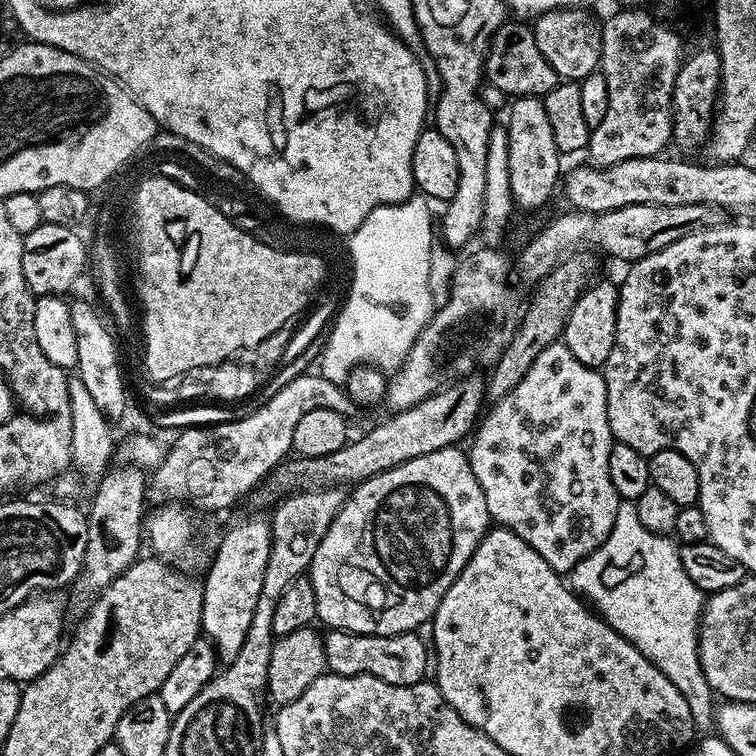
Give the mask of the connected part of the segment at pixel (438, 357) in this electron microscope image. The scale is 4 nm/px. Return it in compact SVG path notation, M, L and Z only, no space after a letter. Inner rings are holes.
M488 246L482 250L470 253L457 266L448 301L433 311L431 320L408 351L408 357L391 373L383 399L389 413L405 411L448 385L471 377L477 371L475 368L487 369L506 350L516 332L522 308L508 300L509 257Z

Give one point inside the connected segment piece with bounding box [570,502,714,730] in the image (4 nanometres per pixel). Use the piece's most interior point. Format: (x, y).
(635, 581)

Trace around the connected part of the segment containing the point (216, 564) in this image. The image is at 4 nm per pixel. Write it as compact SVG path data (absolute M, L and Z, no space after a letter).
M248 516L238 521L224 537L219 537L215 546L215 555L206 570L208 577L202 580L204 601L200 626L203 635L216 649L216 659L221 665L234 662L242 648L258 603L270 550L271 526L265 517L263 520L260 516Z

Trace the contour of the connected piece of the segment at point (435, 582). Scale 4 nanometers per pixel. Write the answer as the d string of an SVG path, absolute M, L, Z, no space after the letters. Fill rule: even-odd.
M453 446L434 450L430 454L410 458L409 461L402 462L392 469L386 469L374 477L361 481L347 493L347 500L338 510L337 516L330 522L330 526L317 544L316 553L312 556L310 579L314 586L316 615L319 623L328 624L324 626L332 630L357 632L367 636L393 636L403 632L415 632L418 626L429 623L436 615L446 590L450 590L454 578L458 578L458 574L464 569L466 562L489 530L490 517L486 498L482 494L482 486L478 486L478 478L474 478L472 463L468 460L468 453L463 447Z

